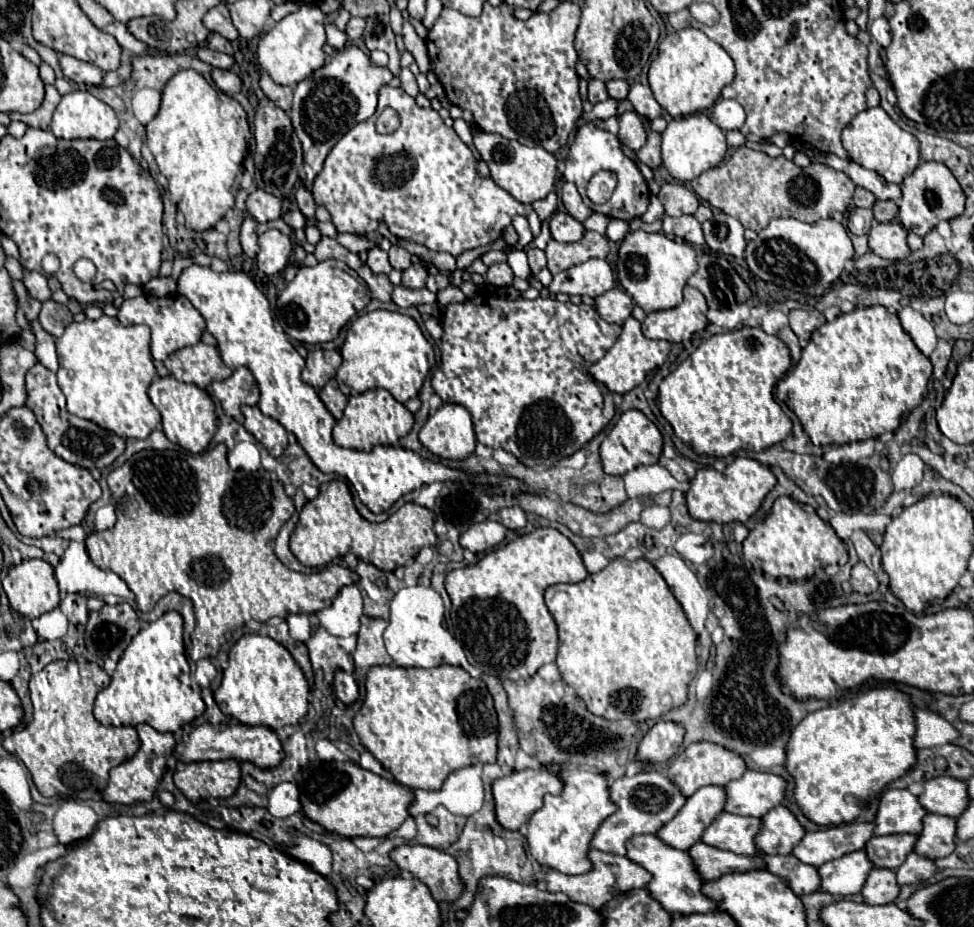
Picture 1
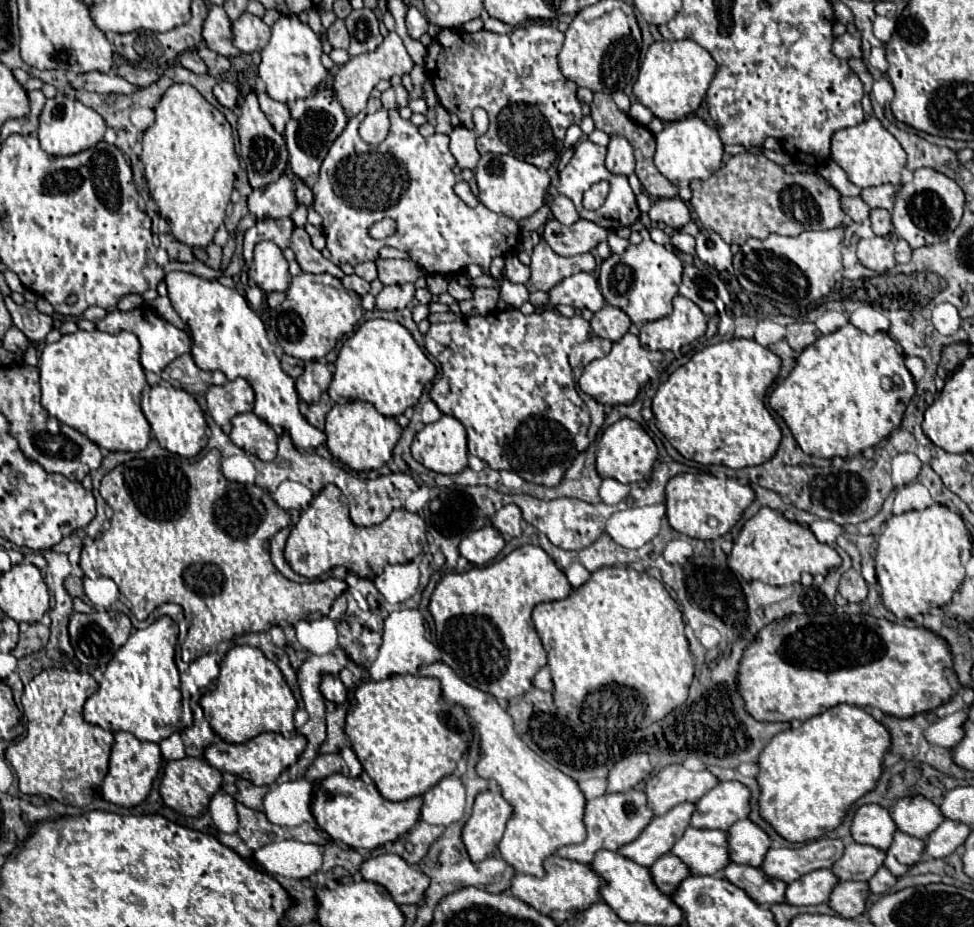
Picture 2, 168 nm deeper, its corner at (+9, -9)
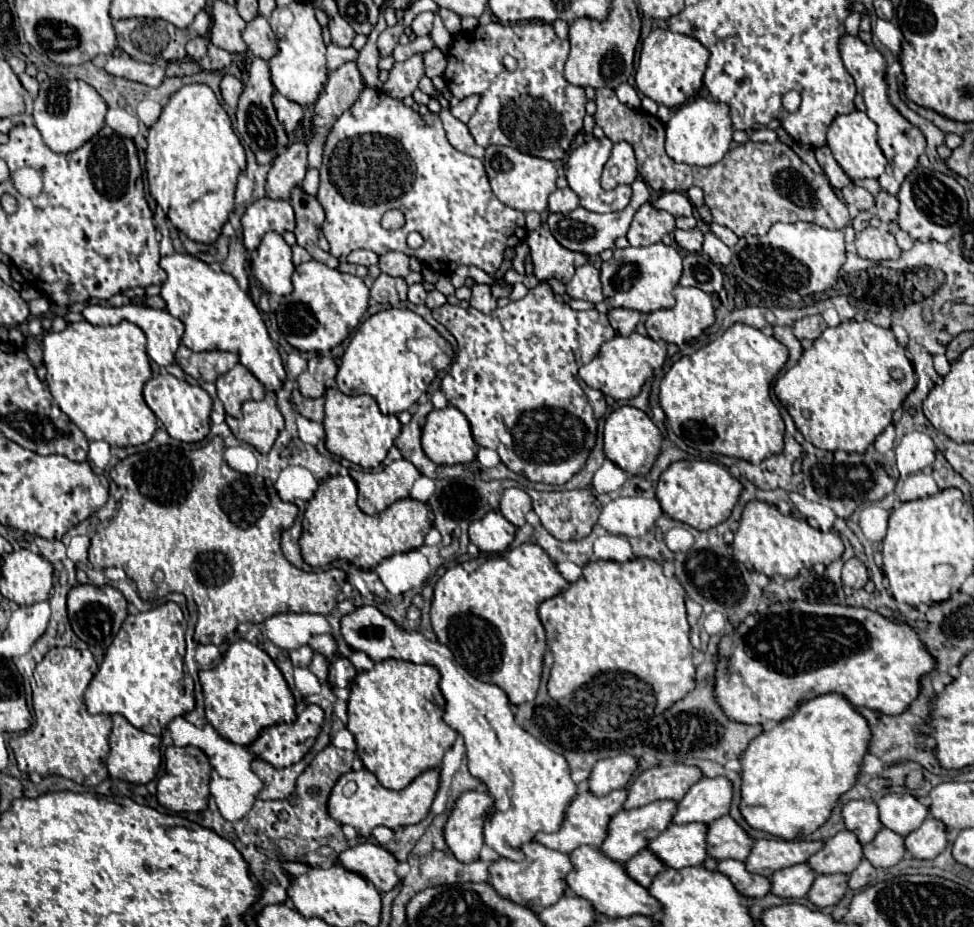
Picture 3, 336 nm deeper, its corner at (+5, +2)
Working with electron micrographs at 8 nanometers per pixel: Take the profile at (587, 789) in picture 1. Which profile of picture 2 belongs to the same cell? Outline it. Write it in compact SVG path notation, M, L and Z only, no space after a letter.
M435 661L431 665L421 665L415 675L439 679L443 699L451 705L461 705L471 723L475 723L481 749L481 757L475 769L479 777L493 779L499 785L503 799L513 807L513 815L507 821L501 841L497 843L499 857L507 861L515 869L515 873L527 873L535 877L543 875L543 859L547 855L553 855L563 845L581 843L585 839L585 797L579 785L575 783L575 779L531 751L527 743L523 743L513 731L513 719L509 717L509 713L491 695L459 679L447 663Z

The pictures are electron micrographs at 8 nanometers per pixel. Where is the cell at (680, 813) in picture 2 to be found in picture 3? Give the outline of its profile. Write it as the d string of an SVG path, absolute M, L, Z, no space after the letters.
M657 800L643 808L623 810L619 814L615 814L609 822L609 836L603 842L601 850L613 860L619 860L619 862L631 860L631 856L635 856L635 852L641 852L647 848L647 840L655 840L655 836L659 836L659 832L665 832L669 828L671 816L675 816L677 806L679 804L675 800Z

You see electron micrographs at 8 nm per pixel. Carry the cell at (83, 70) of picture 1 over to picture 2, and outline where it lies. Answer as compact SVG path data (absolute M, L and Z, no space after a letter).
M101 71L83 73L71 85L75 89L81 89L83 87L85 91L95 91L95 93L125 93L125 95L131 95L131 93L135 93L135 91L141 89L139 85L133 85L133 83L125 81L117 73L105 75Z

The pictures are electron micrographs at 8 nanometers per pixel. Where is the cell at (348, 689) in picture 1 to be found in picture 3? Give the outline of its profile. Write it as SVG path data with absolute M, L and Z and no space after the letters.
M337 656L337 658L329 664L329 684L331 684L331 686L351 688L355 676L357 676L357 670L355 670L355 666L351 664L349 658Z

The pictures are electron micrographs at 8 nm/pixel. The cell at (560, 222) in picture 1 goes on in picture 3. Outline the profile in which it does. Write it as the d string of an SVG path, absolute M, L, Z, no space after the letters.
M641 176L635 178L635 182L631 184L633 188L633 198L631 198L631 204L621 210L621 212L611 212L611 214L597 214L597 212L589 212L585 208L577 208L573 212L567 212L567 214L549 214L549 228L551 228L551 234L555 236L555 240L565 246L567 250L573 250L573 252L583 252L587 256L593 256L593 254L601 254L605 248L613 248L613 242L615 238L619 236L625 236L627 230L629 230L629 224L637 212L637 208L645 202L649 202L649 186L643 182Z

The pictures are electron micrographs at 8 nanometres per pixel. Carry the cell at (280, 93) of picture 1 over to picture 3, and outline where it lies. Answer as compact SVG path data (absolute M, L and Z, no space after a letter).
M277 90L273 92L273 106L277 110L279 122L283 124L283 128L287 132L293 132L299 128L301 120L303 120L303 108L299 104L295 104L293 100L287 100L283 94L279 94Z

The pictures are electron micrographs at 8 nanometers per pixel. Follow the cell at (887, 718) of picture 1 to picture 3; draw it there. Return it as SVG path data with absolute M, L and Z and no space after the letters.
M833 692L833 694L823 694L823 696L817 696L817 698L801 704L799 710L795 712L795 716L779 722L773 730L759 734L749 744L749 748L745 750L745 754L741 758L741 764L743 764L743 768L741 768L741 778L743 778L743 786L741 786L741 814L743 814L743 818L753 828L769 832L773 836L779 836L783 840L803 840L803 838L811 836L819 826L823 826L829 820L829 816L831 816L835 804L839 802L839 798L857 784L857 776L861 772L861 764L863 764L863 758L867 754L867 744L869 742L871 742L871 730L867 728L867 720L863 720L863 716L859 716L859 712L849 704L849 700L845 696L839 696L837 692Z

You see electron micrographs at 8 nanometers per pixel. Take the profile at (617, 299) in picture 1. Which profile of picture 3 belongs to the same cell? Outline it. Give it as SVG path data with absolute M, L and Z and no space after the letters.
M611 308L607 312L607 318L617 334L629 336L635 330L641 314L637 310L629 310L629 308Z

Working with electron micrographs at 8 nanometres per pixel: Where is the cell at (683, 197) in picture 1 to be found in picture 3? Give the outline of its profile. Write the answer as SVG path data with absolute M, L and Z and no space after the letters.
M665 192L657 200L653 200L653 206L673 214L675 218L693 216L693 204L687 198L687 194L683 194L683 192Z

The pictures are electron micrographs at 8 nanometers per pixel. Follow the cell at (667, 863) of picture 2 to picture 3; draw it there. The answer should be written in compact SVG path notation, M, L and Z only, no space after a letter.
M647 850L633 856L625 866L627 866L629 876L635 878L645 888L649 888L651 880L655 880L655 876L667 868L663 864L663 860L659 860L659 856L655 856L655 852L647 852Z

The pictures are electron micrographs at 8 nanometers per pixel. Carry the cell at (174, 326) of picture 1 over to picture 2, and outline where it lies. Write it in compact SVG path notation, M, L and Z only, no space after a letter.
M139 307L139 309L133 309L133 311L119 311L119 309L113 309L109 311L101 321L95 323L95 327L99 331L107 331L107 333L121 333L121 331L131 331L137 335L139 343L141 343L141 365L147 369L147 371L153 371L153 373L161 373L175 357L183 355L183 353L189 353L191 349L191 339L185 331L177 329L175 325L171 325L169 321L157 317L151 309L147 307Z

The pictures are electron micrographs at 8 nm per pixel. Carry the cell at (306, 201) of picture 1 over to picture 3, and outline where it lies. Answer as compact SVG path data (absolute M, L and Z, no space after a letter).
M295 188L291 192L289 202L295 208L295 218L297 218L297 228L295 228L297 244L305 248L311 254L311 258L327 264L329 268L337 268L339 260L329 252L321 250L319 246L319 224L323 224L325 220L325 212L319 200L315 196L305 194L303 188Z

